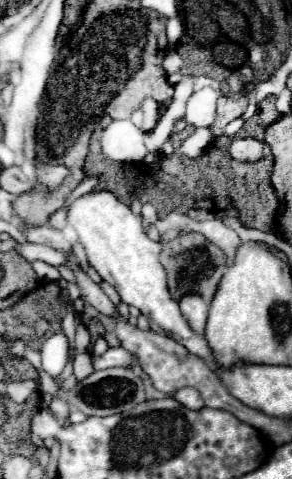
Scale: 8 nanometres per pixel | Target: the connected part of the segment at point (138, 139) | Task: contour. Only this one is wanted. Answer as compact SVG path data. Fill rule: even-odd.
M111 121L101 137L103 153L121 163L137 163L147 155L143 131L131 121Z

